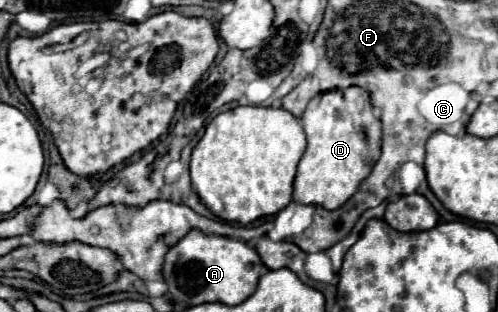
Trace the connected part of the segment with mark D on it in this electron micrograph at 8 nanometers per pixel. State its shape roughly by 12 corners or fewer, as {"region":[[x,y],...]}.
{"region":[[353,86],[315,96],[293,202],[335,210],[371,174],[381,120]]}

